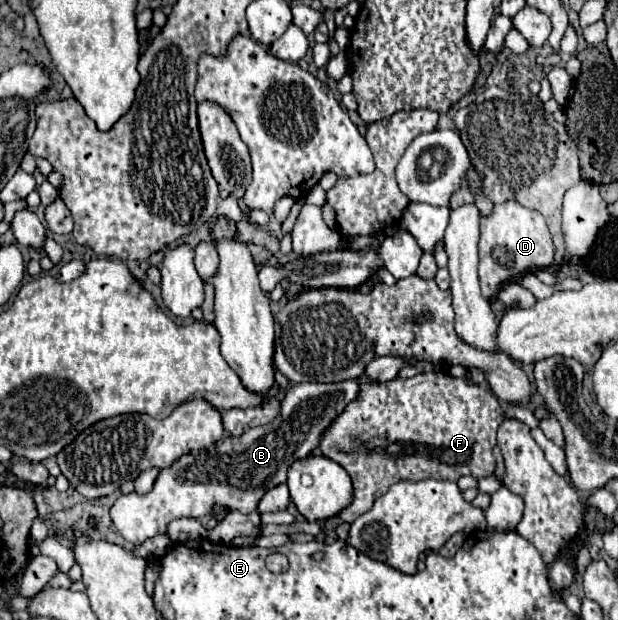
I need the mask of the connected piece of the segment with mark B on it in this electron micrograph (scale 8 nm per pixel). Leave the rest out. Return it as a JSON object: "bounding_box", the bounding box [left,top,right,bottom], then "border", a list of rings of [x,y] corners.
{"bounding_box":[109,380,359,546],"border":[[[345,380],[345,382],[333,382],[333,384],[317,384],[317,382],[293,384],[283,396],[279,418],[275,418],[267,426],[257,426],[257,428],[243,432],[239,436],[239,440],[235,436],[229,436],[229,438],[217,442],[209,450],[181,456],[177,462],[173,462],[171,466],[167,466],[159,472],[151,492],[147,492],[145,496],[141,496],[137,492],[131,492],[127,496],[119,496],[109,510],[111,522],[115,524],[117,532],[127,542],[139,546],[147,538],[153,538],[157,534],[167,534],[169,522],[173,522],[177,518],[199,518],[199,516],[211,514],[213,506],[223,506],[225,510],[237,510],[243,514],[257,512],[257,504],[263,498],[263,494],[267,490],[287,482],[285,474],[287,474],[289,466],[295,460],[309,456],[317,448],[319,436],[325,432],[325,426],[329,426],[329,422],[333,422],[333,418],[337,414],[341,414],[341,410],[357,396],[357,390],[359,390],[357,380]]]}

